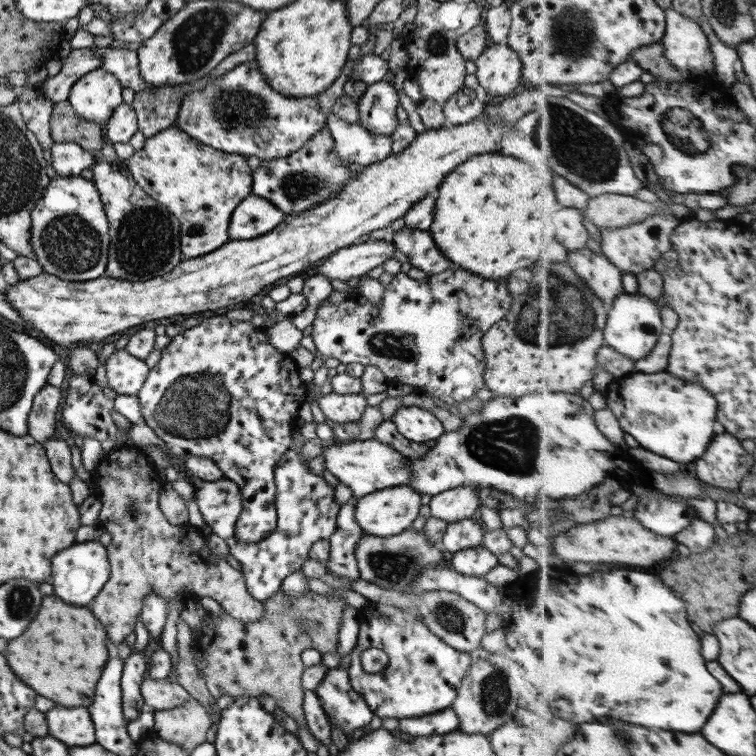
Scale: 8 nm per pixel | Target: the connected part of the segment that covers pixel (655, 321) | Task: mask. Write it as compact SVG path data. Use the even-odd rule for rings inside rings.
M624 293L611 306L611 313L605 334L607 344L616 348L621 353L630 355L634 360L639 361L646 358L659 344L659 340L666 328L662 320L662 310L656 299L644 296L642 293Z

